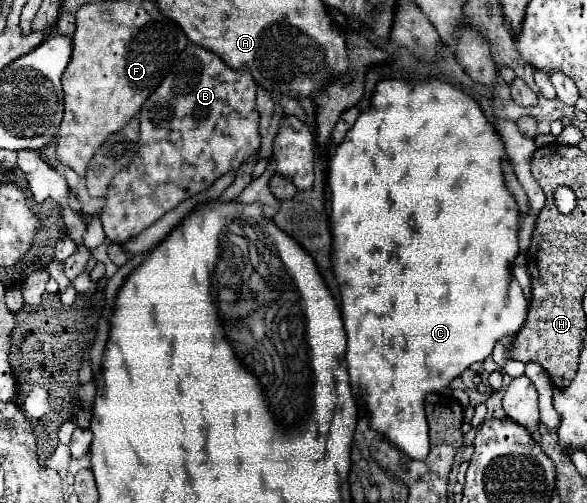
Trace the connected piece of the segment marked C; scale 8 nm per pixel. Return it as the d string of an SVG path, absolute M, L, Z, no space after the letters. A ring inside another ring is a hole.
M380 81L376 85L370 107L360 113L352 129L346 133L344 141L336 147L330 157L328 167L328 189L330 189L330 233L332 233L332 273L336 277L340 299L342 299L342 319L348 333L348 353L346 353L346 369L350 375L352 393L360 411L368 417L368 425L372 431L380 433L386 441L396 445L408 457L416 461L426 461L430 455L430 431L426 423L424 399L428 393L442 393L450 387L450 383L470 365L484 361L494 345L506 337L520 331L528 301L522 293L520 283L512 277L510 265L518 255L518 205L514 197L508 193L500 161L504 157L504 145L496 133L496 129L484 117L480 105L464 95L460 89L442 81L426 81L426 83L406 83L406 81Z

